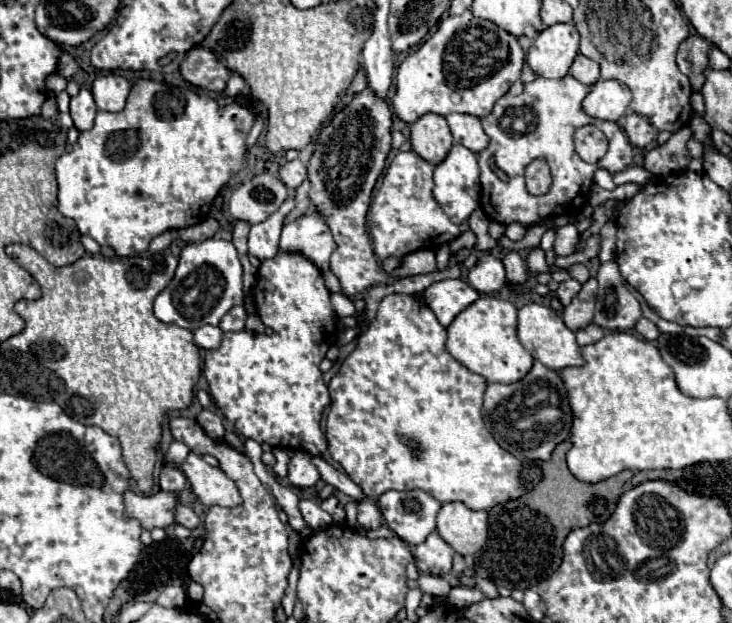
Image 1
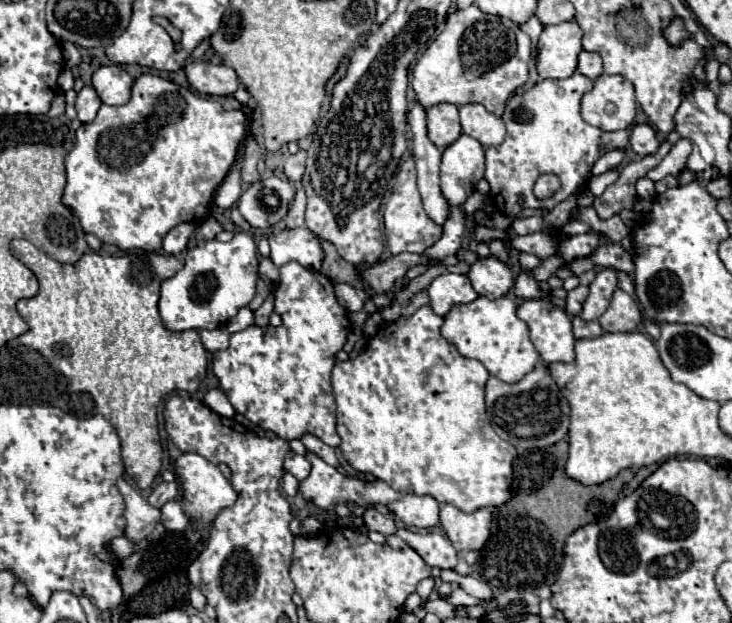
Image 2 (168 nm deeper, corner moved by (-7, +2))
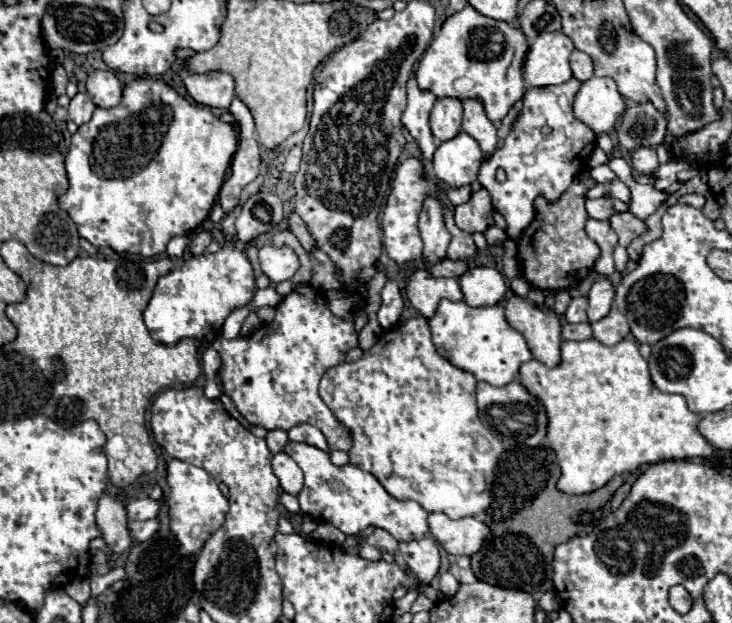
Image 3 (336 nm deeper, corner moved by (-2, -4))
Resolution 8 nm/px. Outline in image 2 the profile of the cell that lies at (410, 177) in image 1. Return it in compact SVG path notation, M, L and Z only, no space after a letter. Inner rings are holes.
M407 159L407 161L401 163L401 169L397 173L397 179L395 179L395 185L393 185L393 191L391 191L391 197L385 203L383 221L387 247L393 255L403 253L403 251L423 253L425 247L431 247L441 237L443 229L437 227L421 207L421 195L417 191L417 183L415 183L415 163L413 163L413 159Z

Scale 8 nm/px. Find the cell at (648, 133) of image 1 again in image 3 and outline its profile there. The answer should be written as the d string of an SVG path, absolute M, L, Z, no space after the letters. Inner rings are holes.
M640 147L632 153L632 167L644 175L650 175L658 167L658 157L654 149Z

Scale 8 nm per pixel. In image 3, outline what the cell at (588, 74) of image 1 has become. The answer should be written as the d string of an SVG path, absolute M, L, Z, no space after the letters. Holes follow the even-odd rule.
M578 49L570 55L570 67L572 67L572 73L578 81L588 81L594 75L592 59L586 53L578 51Z

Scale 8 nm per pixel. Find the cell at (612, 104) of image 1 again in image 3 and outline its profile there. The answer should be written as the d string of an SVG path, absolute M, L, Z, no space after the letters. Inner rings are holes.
M590 77L576 93L574 115L588 125L594 135L614 131L624 111L624 97L610 77Z

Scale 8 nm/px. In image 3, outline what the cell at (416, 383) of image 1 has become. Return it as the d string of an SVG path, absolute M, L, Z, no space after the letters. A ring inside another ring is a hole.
M418 315L408 319L406 323L386 331L356 363L340 363L332 369L328 369L320 381L320 397L322 401L328 405L328 409L334 413L334 417L350 431L352 437L352 449L348 449L348 463L360 467L362 471L372 473L382 487L396 499L412 499L416 503L420 503L428 513L438 511L438 513L446 513L450 519L462 519L462 517L470 517L470 515L478 515L484 513L490 503L492 503L492 483L496 477L496 465L500 455L504 453L502 443L482 425L480 417L478 417L478 407L476 407L476 377L456 365L452 365L446 357L442 357L430 337L430 327L428 327L428 319Z

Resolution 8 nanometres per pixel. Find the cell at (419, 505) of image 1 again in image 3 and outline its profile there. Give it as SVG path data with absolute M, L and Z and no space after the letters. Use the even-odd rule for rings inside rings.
M290 441L284 453L288 453L304 473L304 487L298 493L300 511L316 521L328 521L346 535L356 535L364 527L382 527L398 541L422 539L428 533L428 511L424 511L416 501L394 499L374 475L364 473L360 467L336 467L330 463L328 453L304 443Z

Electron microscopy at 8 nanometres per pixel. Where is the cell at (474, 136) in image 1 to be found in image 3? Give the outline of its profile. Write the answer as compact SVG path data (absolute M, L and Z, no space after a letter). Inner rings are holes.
M464 99L462 105L464 105L462 131L468 133L468 135L480 145L480 149L482 149L486 155L490 155L490 153L496 149L496 143L498 143L494 123L486 117L480 101Z

